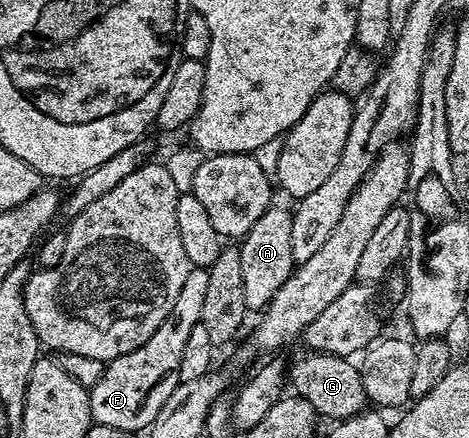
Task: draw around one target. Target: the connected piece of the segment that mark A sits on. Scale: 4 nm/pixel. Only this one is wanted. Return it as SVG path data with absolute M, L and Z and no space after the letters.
M272 207L267 213L260 215L256 227L252 227L252 231L248 231L246 236L241 238L240 248L242 250L240 267L244 267L244 303L247 310L265 310L276 295L276 291L284 287L284 283L296 268L292 255L291 210Z

